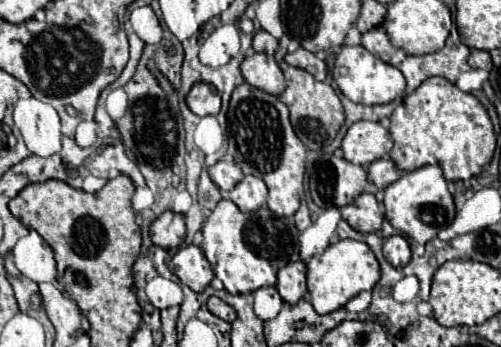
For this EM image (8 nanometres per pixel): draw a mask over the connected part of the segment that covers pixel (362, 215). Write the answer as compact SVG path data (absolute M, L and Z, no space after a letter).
M368 192L360 194L350 206L342 206L340 212L342 218L358 232L378 232L384 222L384 214L380 212L376 196Z

